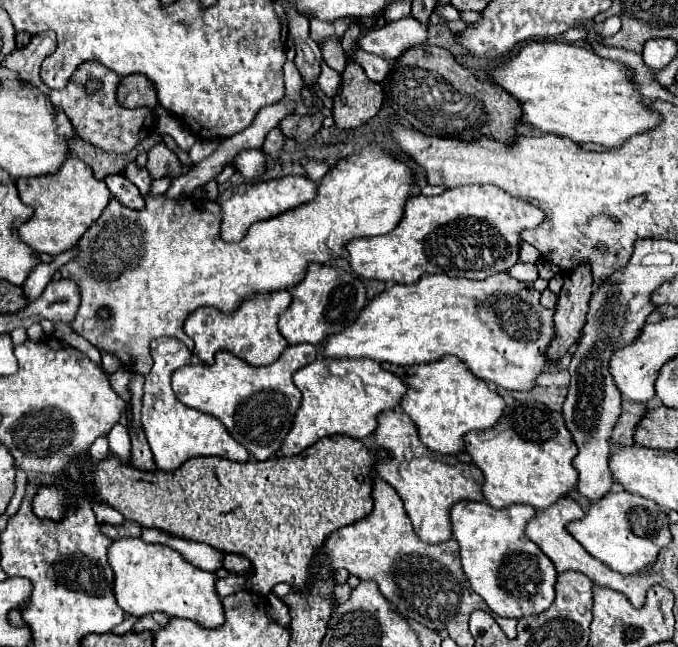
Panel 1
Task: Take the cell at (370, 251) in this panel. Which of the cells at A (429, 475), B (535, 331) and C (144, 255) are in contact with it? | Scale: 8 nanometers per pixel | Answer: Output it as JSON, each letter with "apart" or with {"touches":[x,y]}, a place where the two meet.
{"A":"apart","B":{"touches":[451,277]},"C":{"touches":[380,234]}}

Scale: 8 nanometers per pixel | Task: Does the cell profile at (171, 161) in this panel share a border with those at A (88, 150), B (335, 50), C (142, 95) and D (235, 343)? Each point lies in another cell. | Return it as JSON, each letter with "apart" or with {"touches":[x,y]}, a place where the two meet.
{"A":{"touches":[155,145]},"B":"apart","C":"apart","D":"apart"}

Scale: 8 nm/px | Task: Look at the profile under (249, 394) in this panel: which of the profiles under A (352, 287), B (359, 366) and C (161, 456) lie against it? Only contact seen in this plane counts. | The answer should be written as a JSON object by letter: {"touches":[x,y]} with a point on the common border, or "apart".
{"A":{"touches":[305,342]},"B":{"touches":[301,400]},"C":{"touches":[205,413]}}

